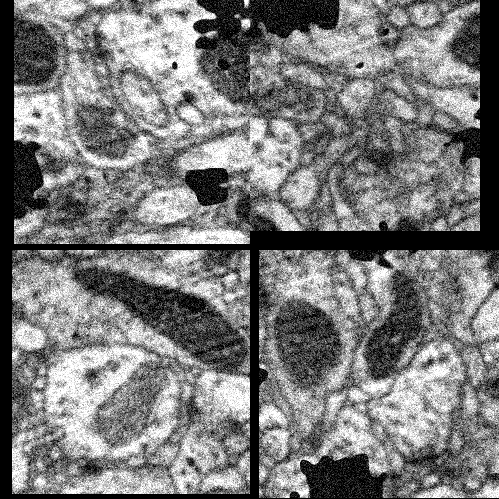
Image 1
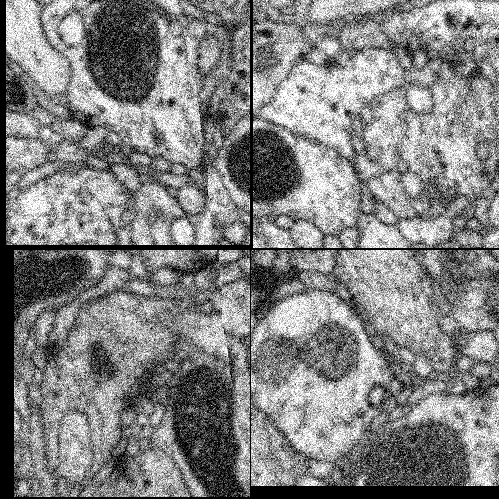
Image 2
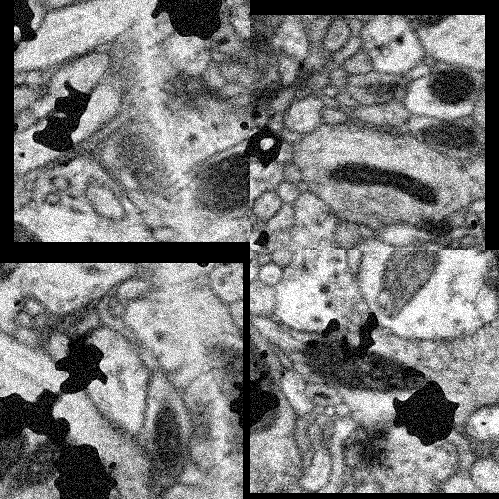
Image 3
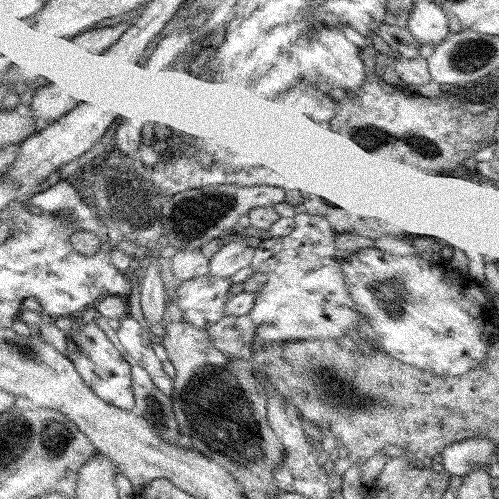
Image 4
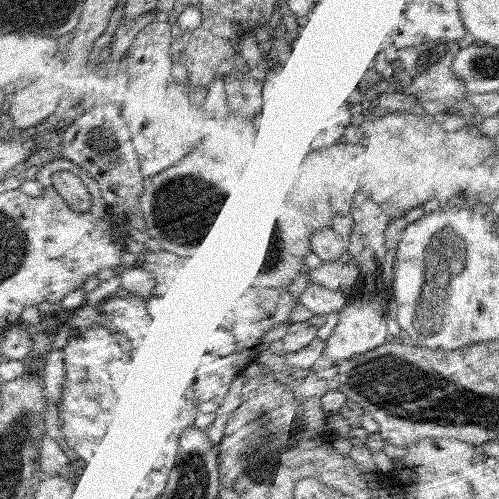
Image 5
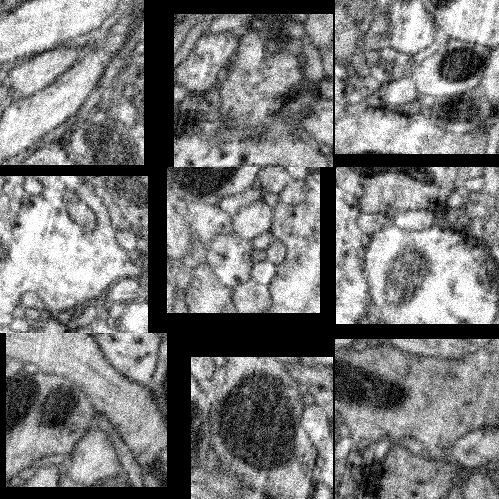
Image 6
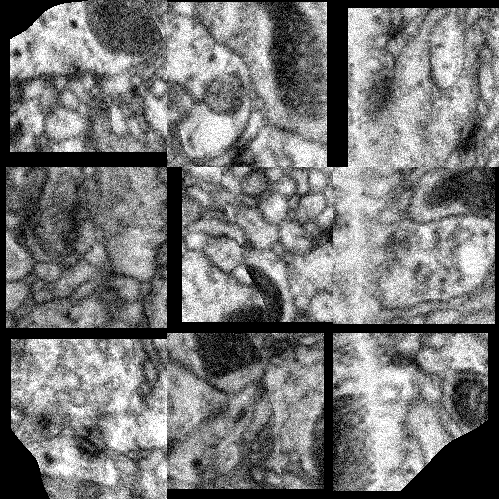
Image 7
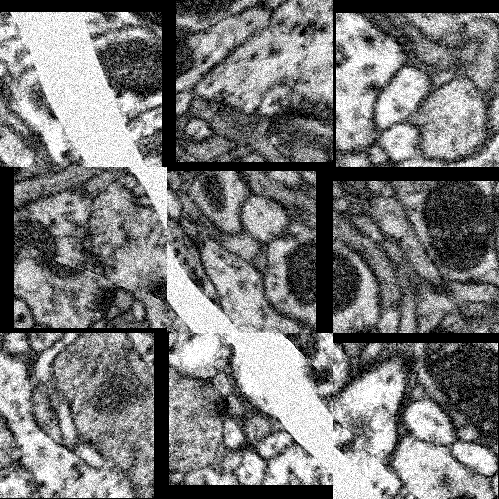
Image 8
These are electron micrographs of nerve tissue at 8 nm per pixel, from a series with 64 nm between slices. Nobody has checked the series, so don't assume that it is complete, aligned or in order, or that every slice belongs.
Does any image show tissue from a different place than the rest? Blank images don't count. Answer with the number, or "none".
8

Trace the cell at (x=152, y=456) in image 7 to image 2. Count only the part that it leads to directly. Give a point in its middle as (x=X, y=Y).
(x=369, y=36)

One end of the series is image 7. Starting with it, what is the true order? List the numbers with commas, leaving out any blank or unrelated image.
7, 2, 5, 1, 3, 6, 4

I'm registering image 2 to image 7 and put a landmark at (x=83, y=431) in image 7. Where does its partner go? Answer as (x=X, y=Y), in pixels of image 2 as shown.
(x=415, y=58)

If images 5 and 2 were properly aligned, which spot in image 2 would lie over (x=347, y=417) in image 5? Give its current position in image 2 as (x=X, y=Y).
(x=151, y=401)

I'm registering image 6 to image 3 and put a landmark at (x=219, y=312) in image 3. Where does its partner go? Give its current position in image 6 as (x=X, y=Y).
(x=221, y=299)

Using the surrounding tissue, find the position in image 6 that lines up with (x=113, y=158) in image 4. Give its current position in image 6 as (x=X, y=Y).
(x=97, y=123)

